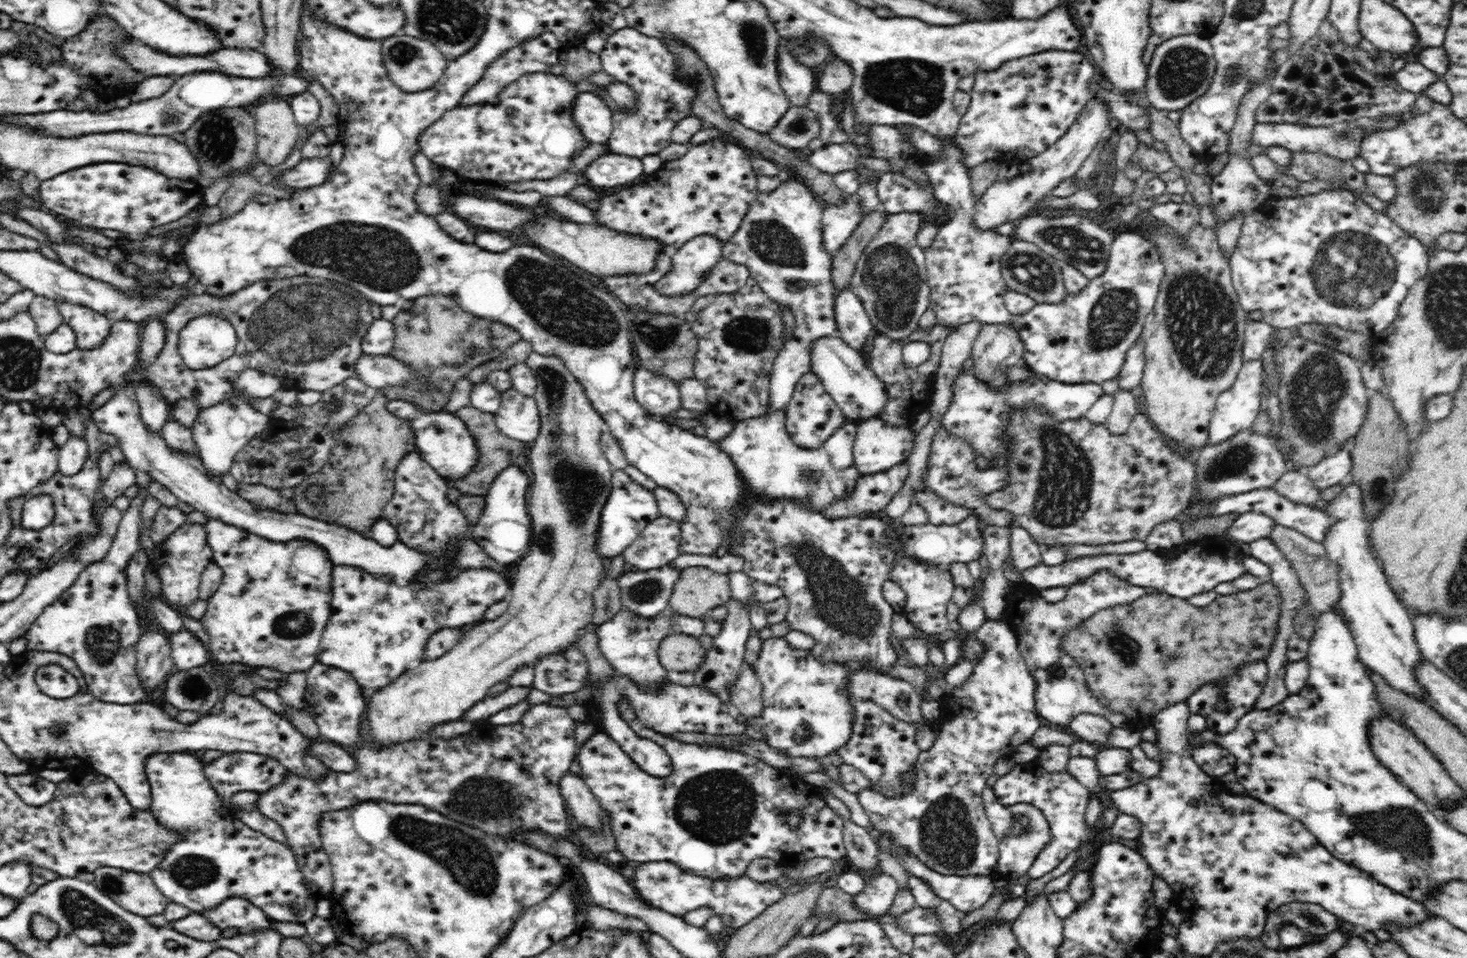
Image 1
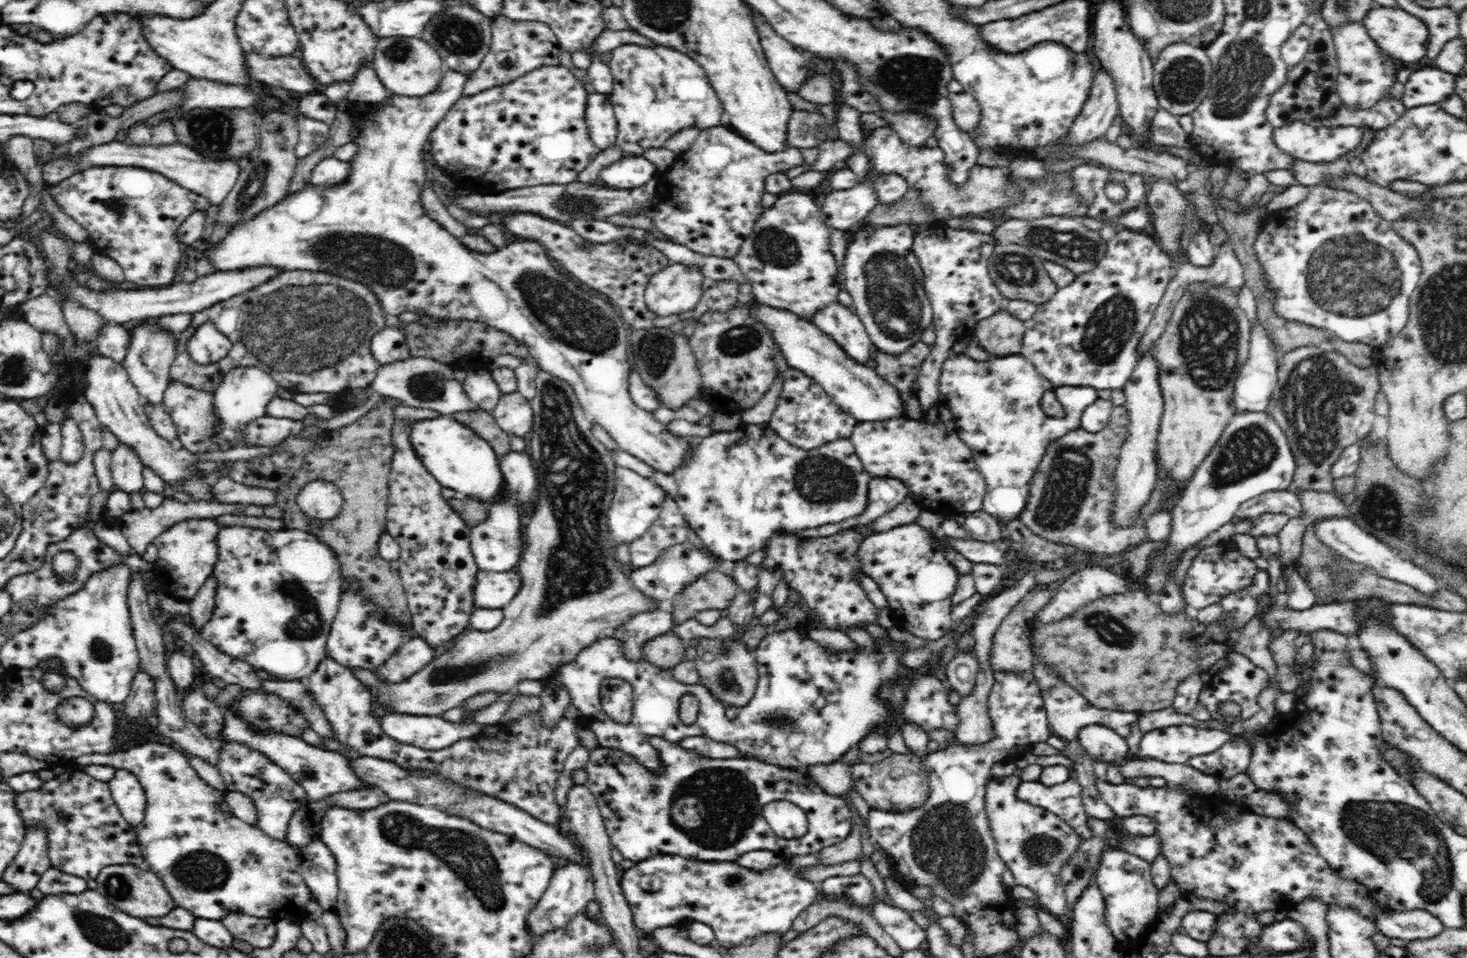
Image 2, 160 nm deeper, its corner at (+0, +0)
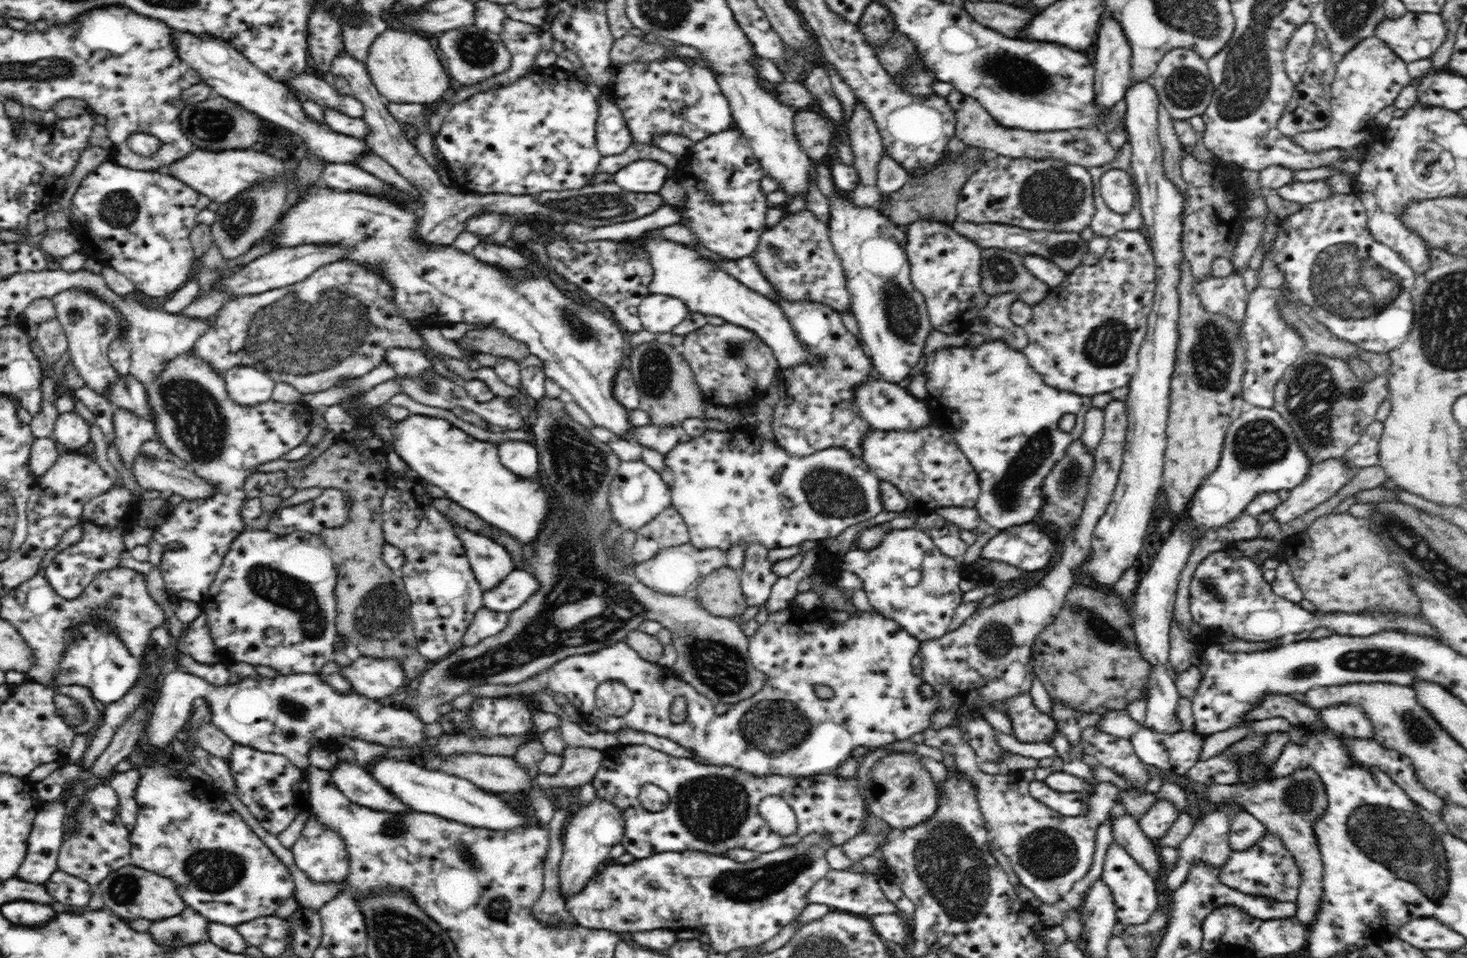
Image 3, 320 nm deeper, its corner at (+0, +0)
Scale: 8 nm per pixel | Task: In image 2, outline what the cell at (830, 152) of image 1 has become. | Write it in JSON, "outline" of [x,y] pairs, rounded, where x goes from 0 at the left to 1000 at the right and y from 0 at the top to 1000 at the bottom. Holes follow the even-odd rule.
{"outline":[[[491,130],[482,134],[477,137],[473,150],[467,160],[462,162],[455,177],[448,180],[446,184],[448,199],[438,222],[439,225],[444,228],[447,238],[459,254],[481,267],[499,270],[506,261],[506,255],[512,245],[515,231],[521,220],[519,216],[521,186],[525,182],[534,181],[545,171],[549,171],[549,168],[543,154],[537,153],[532,159],[523,160],[496,133]]]}

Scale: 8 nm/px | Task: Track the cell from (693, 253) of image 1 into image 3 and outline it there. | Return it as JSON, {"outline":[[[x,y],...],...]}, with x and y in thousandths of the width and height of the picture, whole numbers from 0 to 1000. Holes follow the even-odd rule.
{"outline":[[[440,308],[435,324],[438,344],[449,350],[454,355],[468,332],[468,318],[465,312],[454,308]]]}

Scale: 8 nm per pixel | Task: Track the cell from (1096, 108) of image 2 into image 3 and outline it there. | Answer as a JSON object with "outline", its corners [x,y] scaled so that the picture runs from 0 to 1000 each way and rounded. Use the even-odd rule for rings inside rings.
{"outline":[[[757,16],[751,22],[748,33],[746,71],[746,104],[750,114],[758,114],[760,109],[767,103],[767,98],[770,89],[772,50],[768,41],[766,31],[759,16]]]}

